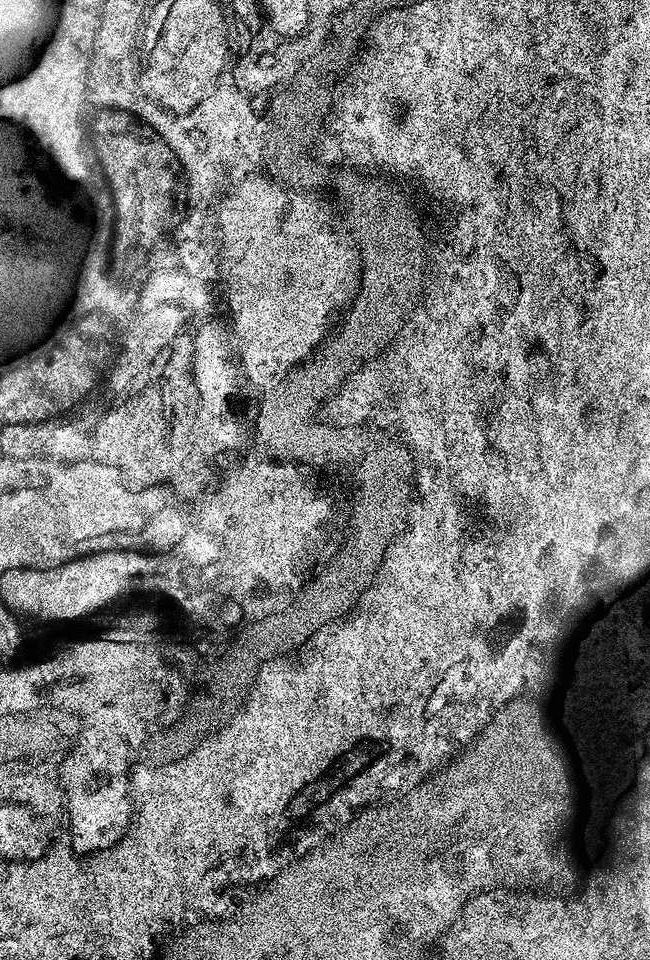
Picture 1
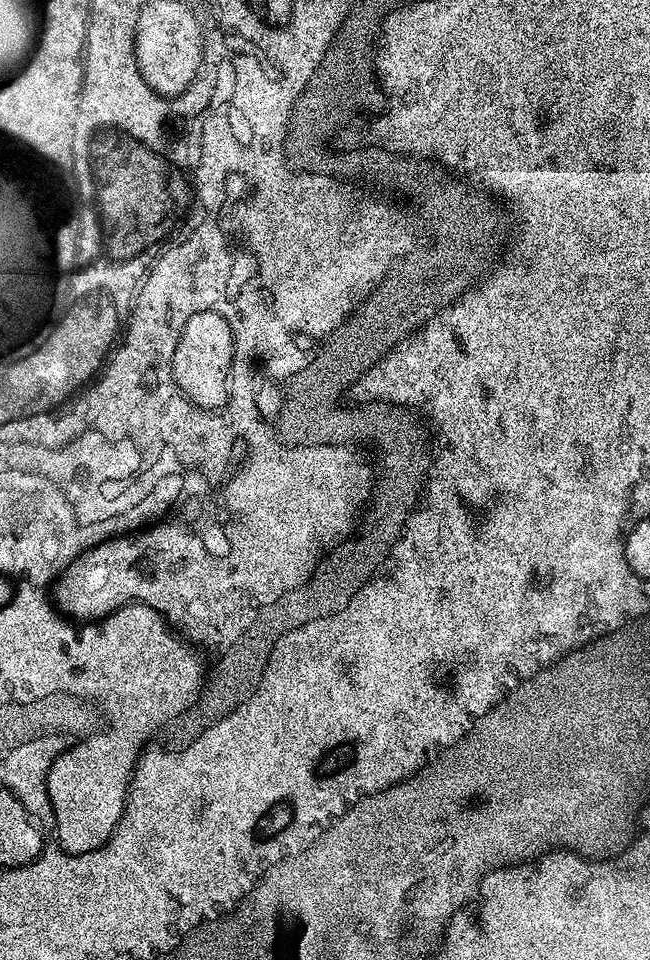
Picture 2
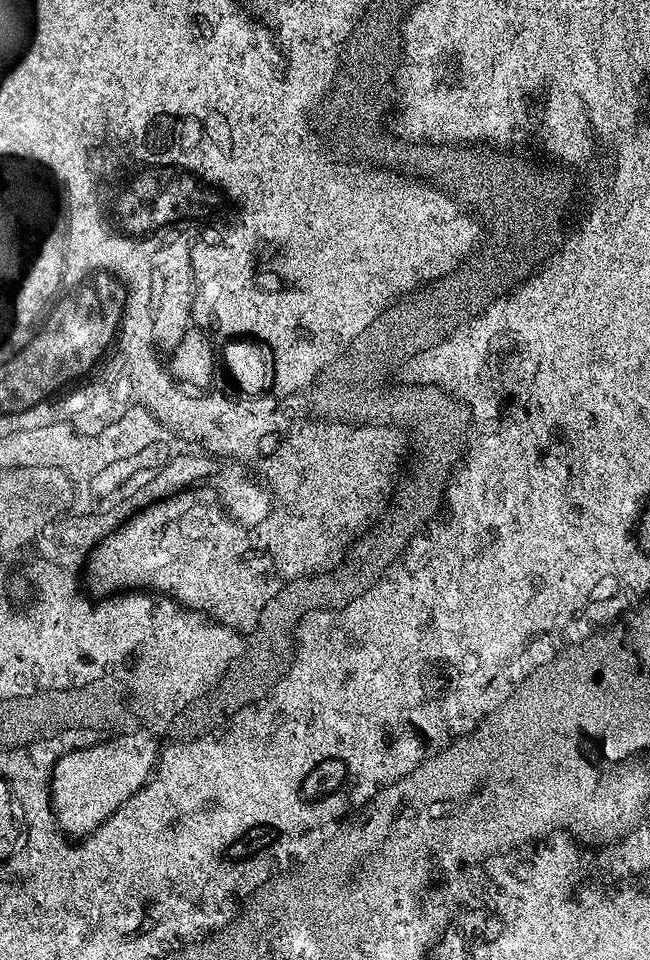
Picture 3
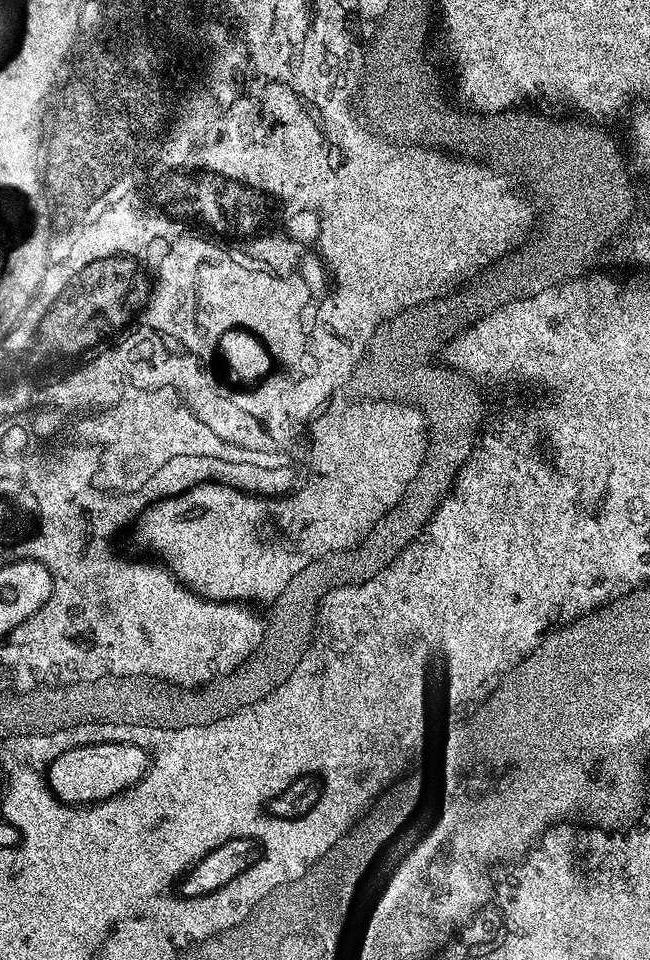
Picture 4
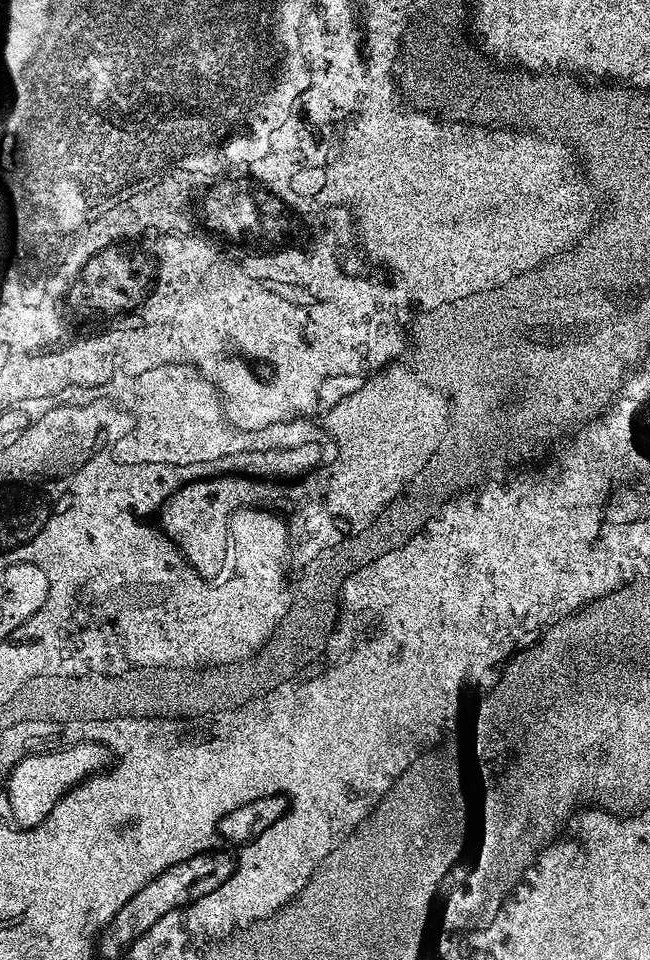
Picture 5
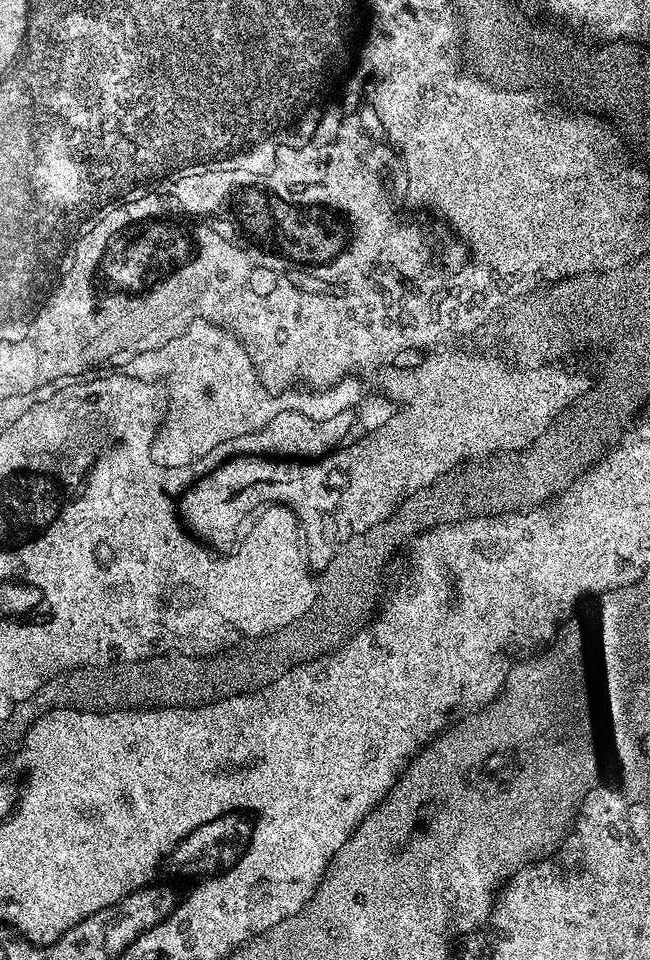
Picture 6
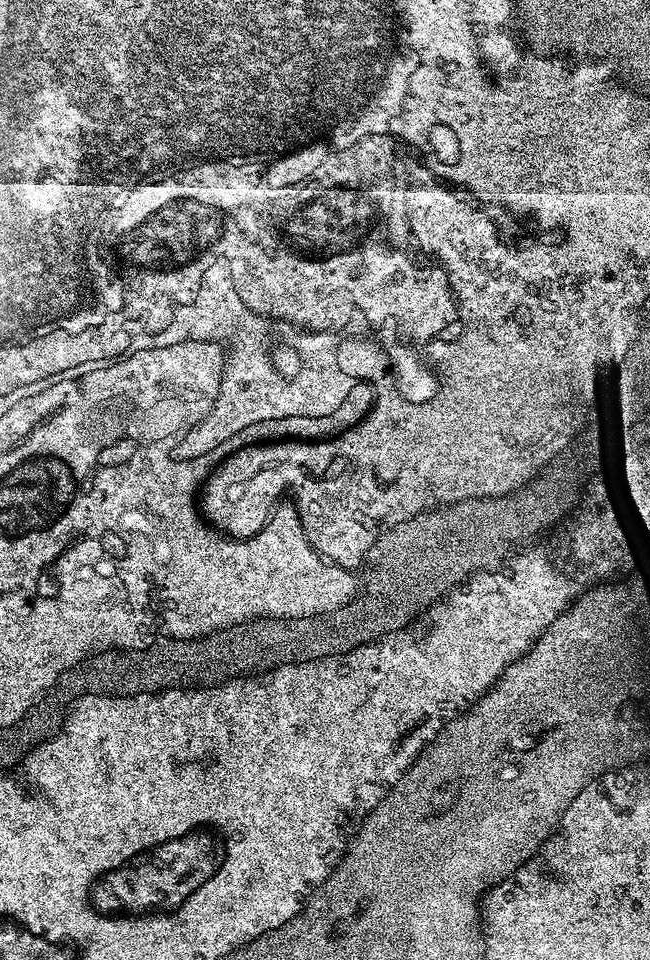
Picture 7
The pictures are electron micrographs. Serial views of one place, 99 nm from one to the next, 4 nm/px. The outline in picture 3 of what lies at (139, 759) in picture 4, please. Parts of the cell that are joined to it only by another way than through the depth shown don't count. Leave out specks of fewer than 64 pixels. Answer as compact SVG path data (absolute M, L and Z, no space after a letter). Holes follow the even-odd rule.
M92 750L66 758L56 772L56 786L50 792L50 806L60 831L71 839L80 840L90 836L106 818L117 811L116 804L122 796L116 796L116 788L108 786L110 776L104 776L102 766L102 750Z

